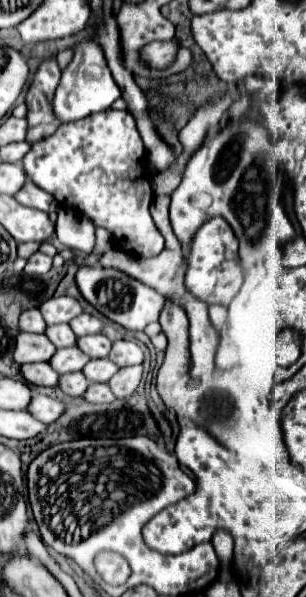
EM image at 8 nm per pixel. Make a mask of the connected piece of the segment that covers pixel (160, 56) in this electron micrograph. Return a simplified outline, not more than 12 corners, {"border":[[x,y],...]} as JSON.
{"border":[[175,37],[163,44],[147,44],[143,56],[165,68],[181,46]]}

